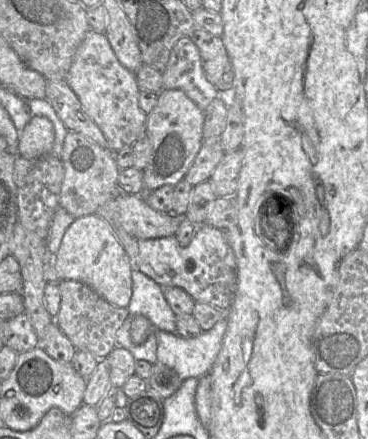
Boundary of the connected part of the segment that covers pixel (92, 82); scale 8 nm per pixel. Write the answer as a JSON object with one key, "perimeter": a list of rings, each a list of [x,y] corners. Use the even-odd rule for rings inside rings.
{"perimeter":[[[90,30],[78,46],[66,82],[78,97],[84,112],[105,136],[108,147],[118,152],[146,135],[148,116],[138,104],[136,74],[125,68],[116,57],[106,35]]]}

